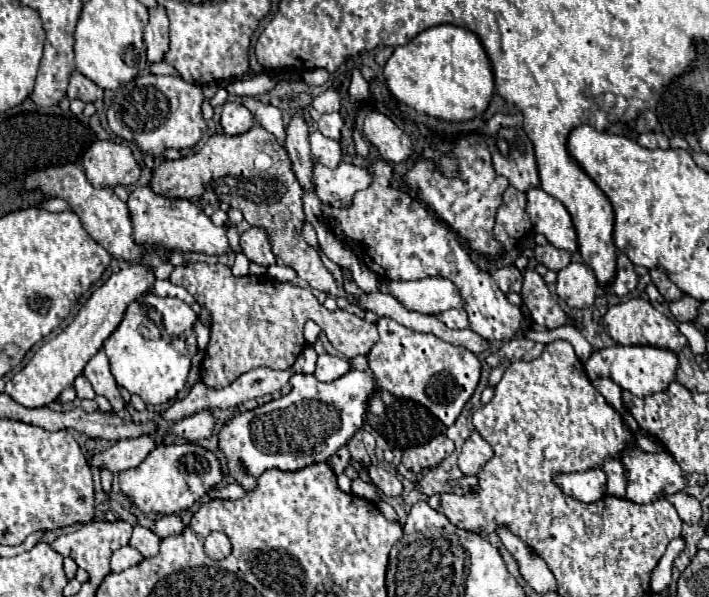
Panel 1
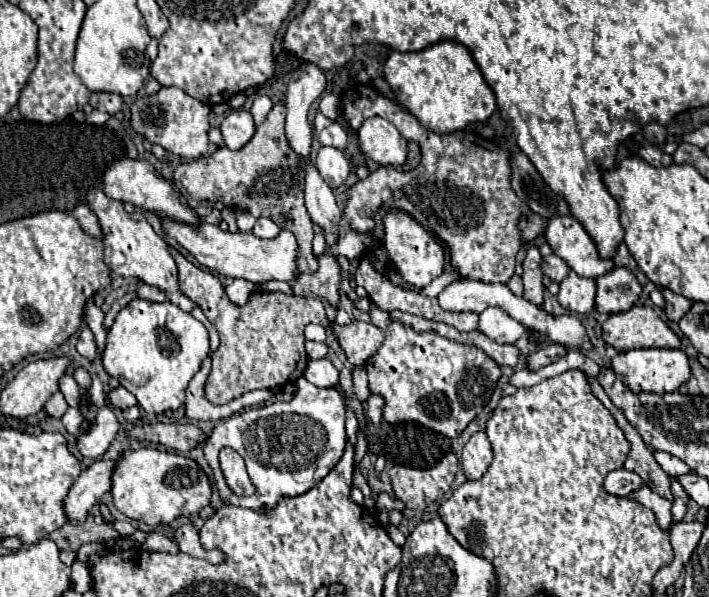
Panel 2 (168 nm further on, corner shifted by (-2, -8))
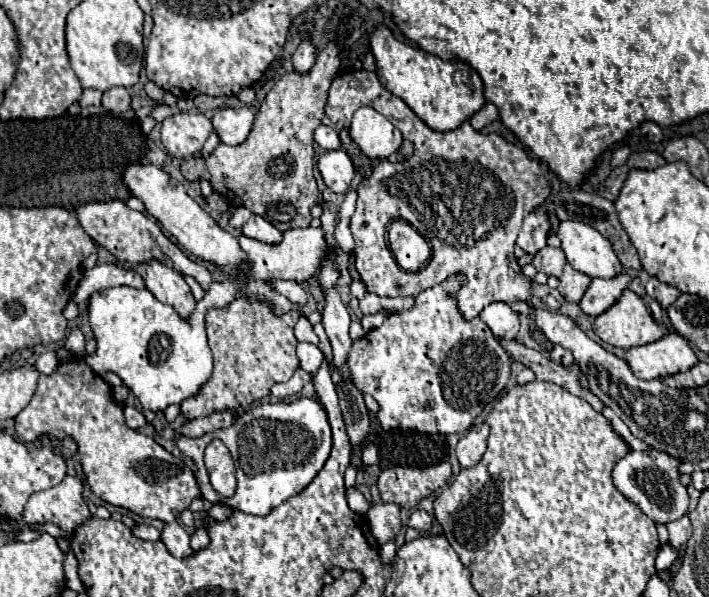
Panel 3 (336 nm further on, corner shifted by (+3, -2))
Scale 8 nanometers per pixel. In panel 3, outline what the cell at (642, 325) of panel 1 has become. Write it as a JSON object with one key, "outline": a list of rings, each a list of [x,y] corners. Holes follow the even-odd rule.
{"outline":[[[626,290],[612,308],[594,320],[594,332],[600,340],[624,350],[656,342],[664,336],[662,326],[656,324],[632,290]]]}

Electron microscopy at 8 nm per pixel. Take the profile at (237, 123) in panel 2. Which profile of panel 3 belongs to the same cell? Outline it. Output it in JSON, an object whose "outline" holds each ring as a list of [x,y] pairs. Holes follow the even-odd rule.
{"outline":[[[248,106],[218,108],[218,110],[214,110],[214,116],[212,116],[216,134],[228,146],[242,144],[252,130],[252,122],[254,122],[254,112]]]}

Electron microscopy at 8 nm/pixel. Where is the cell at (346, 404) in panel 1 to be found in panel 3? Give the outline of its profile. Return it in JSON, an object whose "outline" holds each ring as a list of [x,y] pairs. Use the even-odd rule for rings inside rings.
{"outline":[[[302,396],[288,404],[286,402],[258,404],[242,414],[236,414],[236,420],[230,428],[222,428],[218,432],[210,432],[194,440],[182,436],[176,440],[176,446],[196,462],[198,466],[196,480],[206,500],[210,500],[212,504],[230,506],[234,510],[238,508],[246,514],[266,516],[276,506],[280,506],[288,498],[302,492],[314,480],[314,476],[322,470],[332,450],[332,430],[330,430],[330,422],[320,400],[314,396],[312,398]],[[216,438],[220,438],[228,446],[236,464],[238,488],[232,498],[220,496],[212,488],[206,476],[204,448]]]}

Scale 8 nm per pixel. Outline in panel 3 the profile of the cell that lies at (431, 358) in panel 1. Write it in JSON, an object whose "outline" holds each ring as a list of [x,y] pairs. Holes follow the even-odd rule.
{"outline":[[[450,276],[446,284],[424,290],[412,310],[390,314],[382,326],[374,328],[352,346],[348,364],[354,384],[378,402],[378,420],[384,430],[410,428],[424,434],[460,434],[466,432],[482,408],[504,390],[512,360],[480,318],[466,322],[458,316],[458,308],[452,300],[458,284],[462,284],[462,276]]]}

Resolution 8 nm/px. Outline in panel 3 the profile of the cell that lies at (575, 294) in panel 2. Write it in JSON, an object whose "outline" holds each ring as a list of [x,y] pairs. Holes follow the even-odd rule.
{"outline":[[[566,264],[564,268],[564,274],[560,276],[560,286],[558,286],[558,292],[564,296],[564,300],[568,302],[580,302],[584,292],[588,290],[592,278],[582,274],[582,272],[576,272],[570,264]]]}

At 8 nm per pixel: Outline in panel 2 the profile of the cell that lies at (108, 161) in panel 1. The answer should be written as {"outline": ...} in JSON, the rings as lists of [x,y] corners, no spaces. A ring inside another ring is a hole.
{"outline":[[[117,160],[113,162],[113,166],[105,172],[103,176],[103,190],[109,198],[121,200],[121,202],[131,202],[133,206],[141,208],[141,210],[149,210],[153,214],[157,214],[159,218],[171,218],[175,222],[183,222],[189,226],[199,226],[201,218],[197,216],[197,212],[193,208],[189,208],[187,200],[175,190],[175,186],[171,182],[167,182],[149,162],[145,160]]]}

